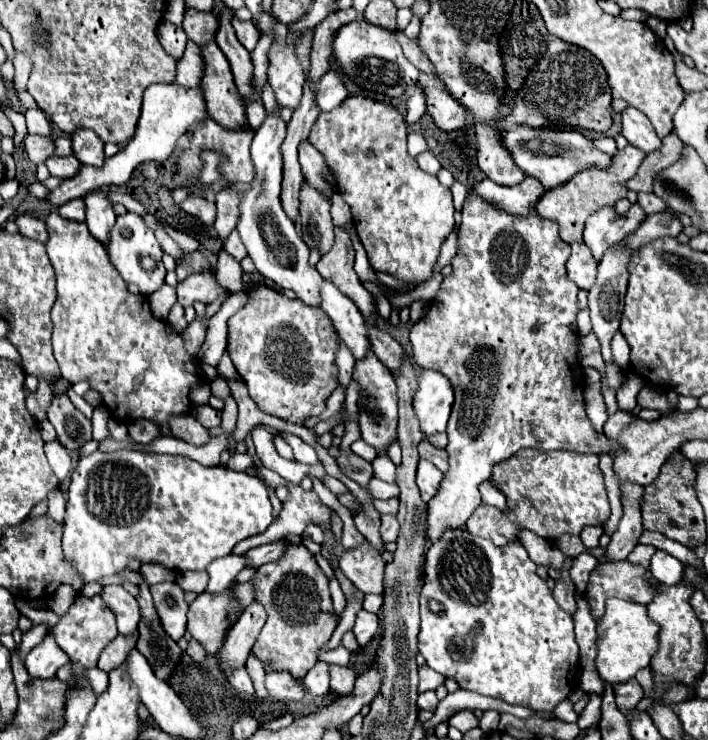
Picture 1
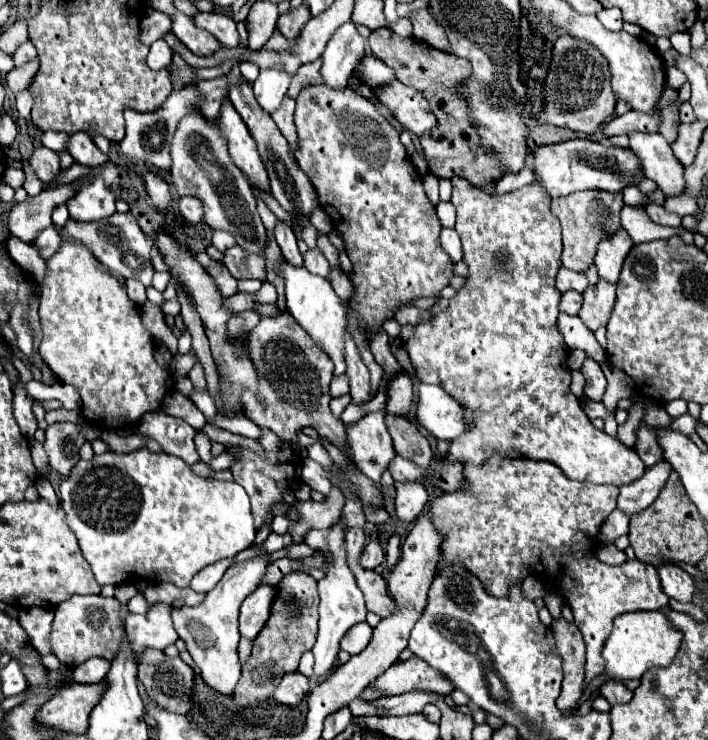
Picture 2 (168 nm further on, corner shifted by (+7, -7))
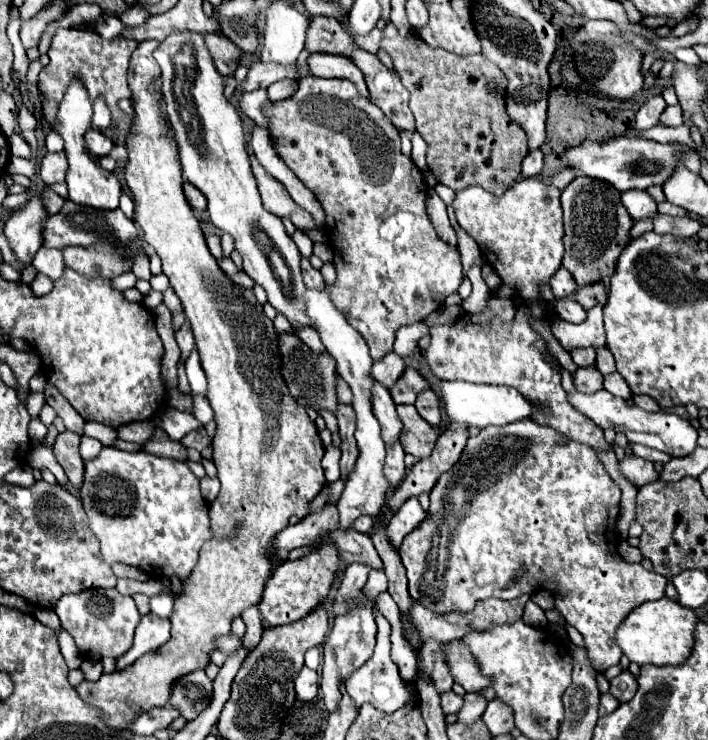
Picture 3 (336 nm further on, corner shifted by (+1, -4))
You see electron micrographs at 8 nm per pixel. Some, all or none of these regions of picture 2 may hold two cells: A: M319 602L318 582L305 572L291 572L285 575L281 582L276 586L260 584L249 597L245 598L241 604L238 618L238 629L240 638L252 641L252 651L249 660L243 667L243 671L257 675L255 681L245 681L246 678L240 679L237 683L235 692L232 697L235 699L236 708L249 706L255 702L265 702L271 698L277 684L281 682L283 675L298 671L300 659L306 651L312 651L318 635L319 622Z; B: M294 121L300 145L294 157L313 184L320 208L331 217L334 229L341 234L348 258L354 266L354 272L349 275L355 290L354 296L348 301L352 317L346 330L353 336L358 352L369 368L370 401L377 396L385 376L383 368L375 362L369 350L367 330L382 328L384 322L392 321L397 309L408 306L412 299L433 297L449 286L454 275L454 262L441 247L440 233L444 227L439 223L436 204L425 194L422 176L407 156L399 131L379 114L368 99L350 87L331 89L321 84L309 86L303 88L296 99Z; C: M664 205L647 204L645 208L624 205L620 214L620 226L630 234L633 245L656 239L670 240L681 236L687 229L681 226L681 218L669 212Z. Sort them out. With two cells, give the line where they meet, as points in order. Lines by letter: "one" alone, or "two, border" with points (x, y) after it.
A: two, border (276, 586), (267, 620), (253, 641)
B: one
C: two, border (644, 208), (646, 214), (654, 222), (661, 225), (680, 226)

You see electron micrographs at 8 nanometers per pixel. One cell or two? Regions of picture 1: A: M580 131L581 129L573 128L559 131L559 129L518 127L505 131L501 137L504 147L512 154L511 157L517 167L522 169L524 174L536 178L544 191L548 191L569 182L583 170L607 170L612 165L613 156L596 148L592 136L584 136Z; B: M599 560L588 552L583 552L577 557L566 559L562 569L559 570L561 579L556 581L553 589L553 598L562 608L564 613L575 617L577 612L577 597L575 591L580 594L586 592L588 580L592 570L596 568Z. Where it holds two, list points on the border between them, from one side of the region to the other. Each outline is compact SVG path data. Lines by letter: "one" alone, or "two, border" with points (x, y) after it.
A: one
B: two, border (571, 559), (568, 572), (569, 577), (574, 583), (575, 590)

